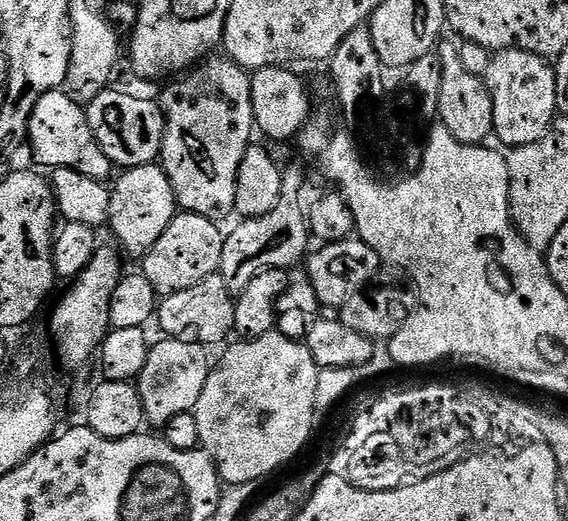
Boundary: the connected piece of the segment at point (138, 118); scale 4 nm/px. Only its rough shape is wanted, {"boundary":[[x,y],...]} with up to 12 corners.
{"boundary":[[105,88],[86,106],[106,158],[157,163],[166,117],[155,99]]}

